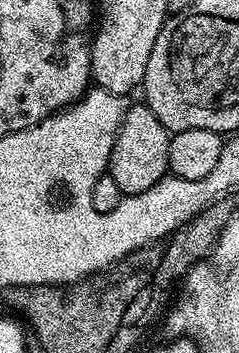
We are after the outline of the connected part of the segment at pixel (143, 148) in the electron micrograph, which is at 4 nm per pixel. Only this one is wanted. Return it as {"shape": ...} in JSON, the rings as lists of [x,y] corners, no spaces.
{"shape":[[[131,103],[120,122],[120,130],[116,134],[116,142],[112,146],[108,174],[120,186],[123,197],[138,196],[149,188],[154,188],[168,172],[168,146],[171,133],[152,114],[145,103]]]}

